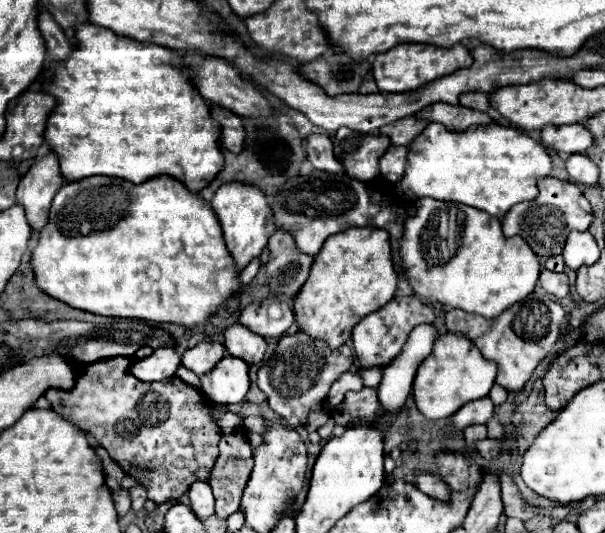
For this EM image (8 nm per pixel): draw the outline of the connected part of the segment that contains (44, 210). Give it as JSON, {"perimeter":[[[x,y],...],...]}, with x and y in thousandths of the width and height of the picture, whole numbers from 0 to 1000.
{"perimeter":[[[76,289],[33,334],[26,379],[43,394],[43,413],[56,435],[79,420],[83,383],[102,341],[106,334],[93,289]]]}

